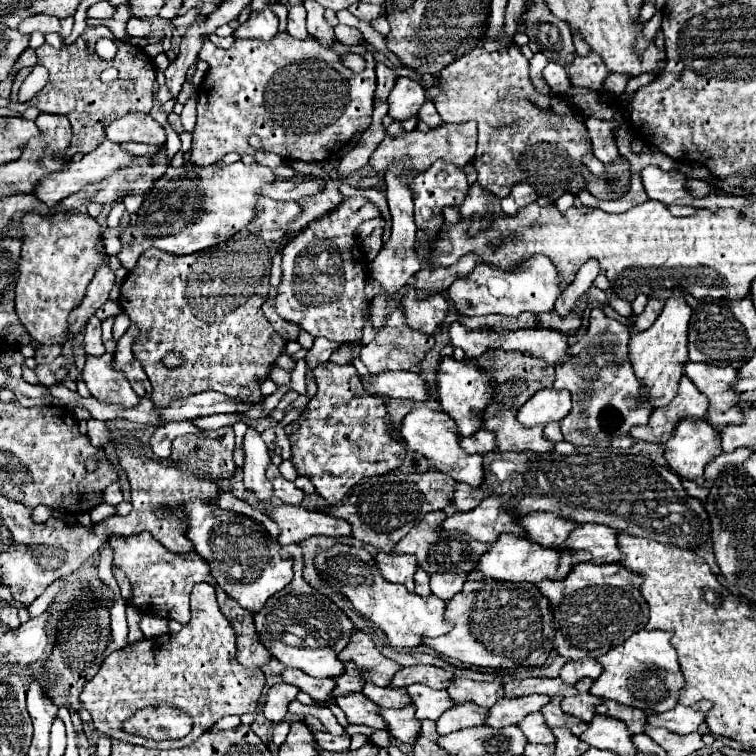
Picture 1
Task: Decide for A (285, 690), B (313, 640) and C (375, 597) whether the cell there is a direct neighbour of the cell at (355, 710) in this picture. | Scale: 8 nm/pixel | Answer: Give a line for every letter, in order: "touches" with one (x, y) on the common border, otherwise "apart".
A: apart
B: apart
C: apart

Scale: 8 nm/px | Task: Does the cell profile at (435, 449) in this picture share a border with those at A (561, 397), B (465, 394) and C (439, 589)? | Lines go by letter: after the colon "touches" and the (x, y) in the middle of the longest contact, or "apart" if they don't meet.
A: apart
B: touches (452, 420)
C: apart

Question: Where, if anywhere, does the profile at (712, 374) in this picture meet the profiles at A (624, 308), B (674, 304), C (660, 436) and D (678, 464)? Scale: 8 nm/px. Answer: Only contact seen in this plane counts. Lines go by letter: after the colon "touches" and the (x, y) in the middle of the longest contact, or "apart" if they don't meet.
A: apart
B: touches (682, 368)
C: touches (700, 392)
D: touches (711, 424)

